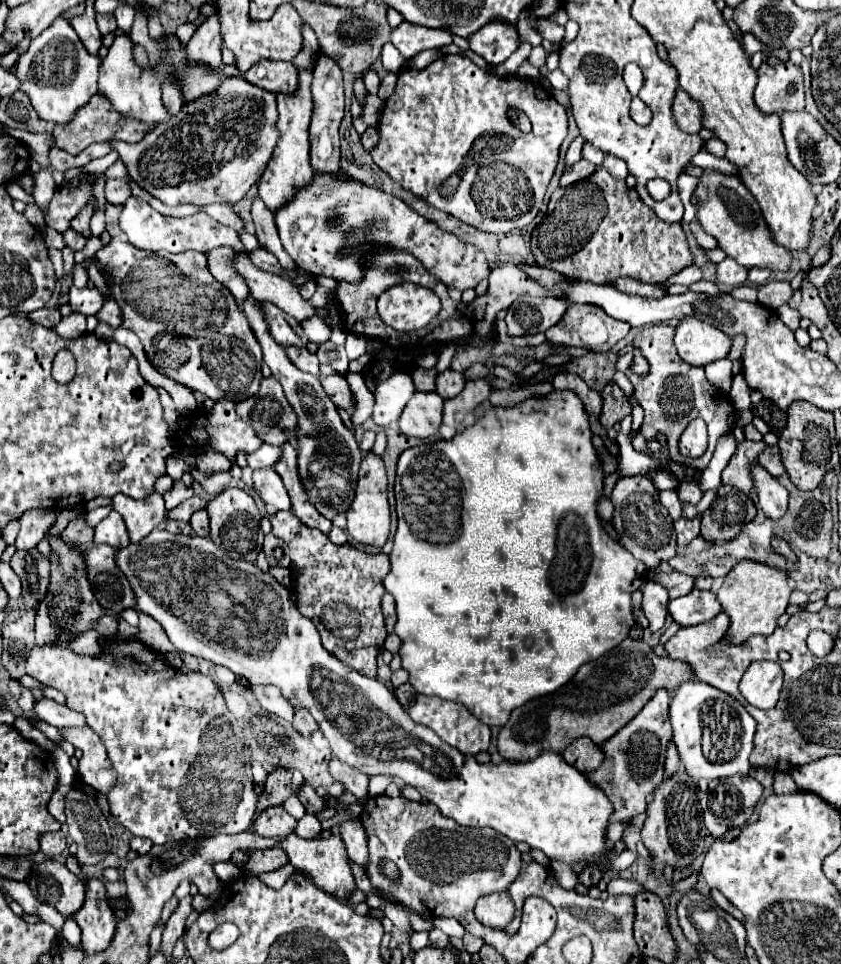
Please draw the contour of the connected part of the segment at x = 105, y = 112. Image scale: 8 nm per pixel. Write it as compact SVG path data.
M99 93L81 109L75 111L73 119L65 125L55 125L55 147L71 153L71 155L79 155L87 145L91 143L105 143L105 141L127 141L127 143L137 143L145 137L147 127L139 125L139 121L127 121L127 117L119 117L119 113L115 113L115 109L111 109L111 105L107 105L107 101L103 101L103 97L99 97Z

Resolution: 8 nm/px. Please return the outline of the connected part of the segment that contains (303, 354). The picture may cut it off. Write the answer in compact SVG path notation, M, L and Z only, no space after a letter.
M289 347L287 349L287 355L291 357L291 361L305 373L311 373L315 377L321 375L321 369L319 369L319 361L317 361L317 355L311 355L305 347Z

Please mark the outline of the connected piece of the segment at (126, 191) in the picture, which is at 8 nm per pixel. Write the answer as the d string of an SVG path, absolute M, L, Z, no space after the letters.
M107 179L105 195L111 205L123 205L131 197L131 189L123 179Z

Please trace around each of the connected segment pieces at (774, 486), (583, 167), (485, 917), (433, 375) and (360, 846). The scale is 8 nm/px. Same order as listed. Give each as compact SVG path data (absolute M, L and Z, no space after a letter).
M755 463L751 465L751 475L763 513L771 521L779 521L787 511L787 497L789 497L787 489L779 481L775 481L767 471L759 469L759 465Z
M585 159L577 161L569 171L565 171L565 175L561 175L561 187L569 187L581 179L587 179L597 167Z
M507 891L489 893L477 901L475 915L483 925L505 927L511 921L511 917L515 915L515 905Z
M417 367L413 373L411 373L413 381L415 381L415 387L419 391L435 391L435 379L437 379L437 369L421 369Z
M345 821L339 825L339 831L341 831L341 839L347 845L347 853L349 853L351 861L357 863L359 867L367 869L369 851L367 851L367 835L365 835L361 821Z

